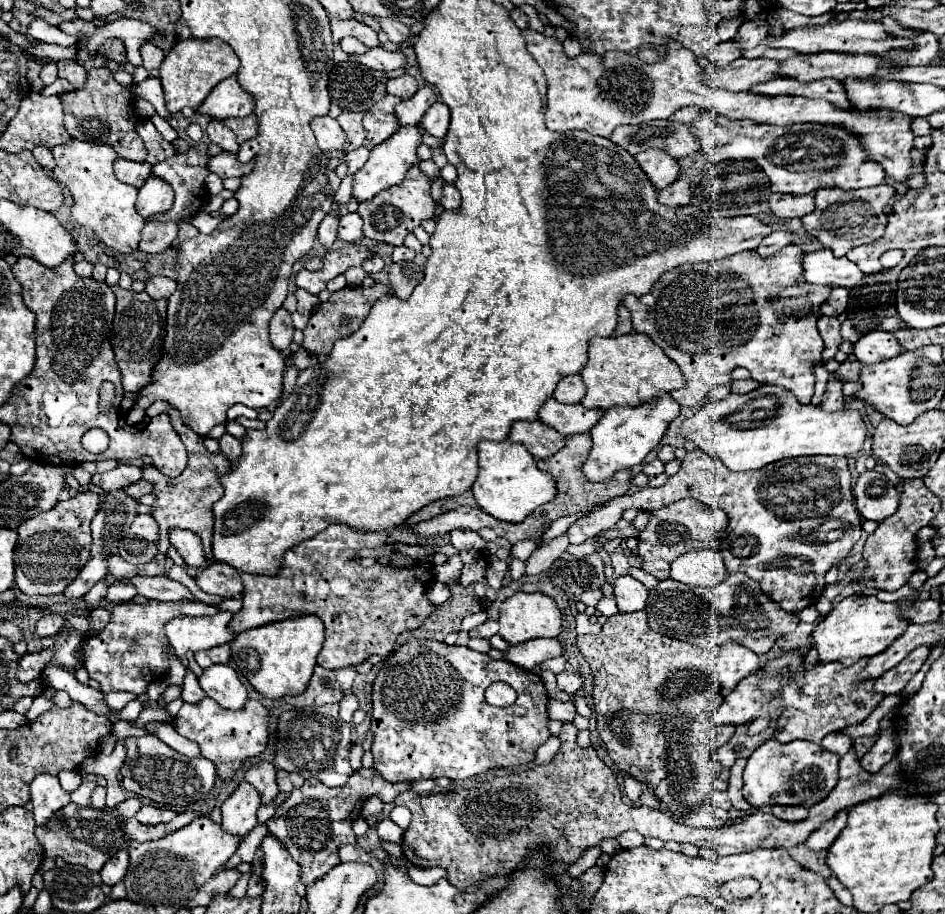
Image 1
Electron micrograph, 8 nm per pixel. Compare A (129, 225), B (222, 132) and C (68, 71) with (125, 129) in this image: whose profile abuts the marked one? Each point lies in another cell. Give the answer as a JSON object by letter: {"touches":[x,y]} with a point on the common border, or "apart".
{"A":{"touches":[97,143]},"B":"apart","C":{"touches":[84,83]}}

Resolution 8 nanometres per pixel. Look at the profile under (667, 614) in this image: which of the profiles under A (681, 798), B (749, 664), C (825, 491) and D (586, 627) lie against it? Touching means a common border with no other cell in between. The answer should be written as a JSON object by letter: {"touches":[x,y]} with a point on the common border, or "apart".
{"A":{"touches":[664,633]},"B":{"touches":[730,639]},"C":{"touches":[764,591]},"D":"apart"}

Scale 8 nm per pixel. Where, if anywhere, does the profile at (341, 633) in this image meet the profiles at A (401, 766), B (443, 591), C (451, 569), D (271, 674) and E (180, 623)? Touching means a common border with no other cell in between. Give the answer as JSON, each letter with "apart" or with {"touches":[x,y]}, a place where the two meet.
{"A":{"touches":[390,653]},"B":{"touches":[427,596]},"C":{"touches":[433,573]},"D":{"touches":[288,618]},"E":{"touches":[228,627]}}

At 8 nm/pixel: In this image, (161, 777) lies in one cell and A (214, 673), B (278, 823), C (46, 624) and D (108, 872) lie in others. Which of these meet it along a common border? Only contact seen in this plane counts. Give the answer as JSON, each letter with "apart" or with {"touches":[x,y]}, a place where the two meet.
{"A":"apart","B":"apart","C":"apart","D":"apart"}

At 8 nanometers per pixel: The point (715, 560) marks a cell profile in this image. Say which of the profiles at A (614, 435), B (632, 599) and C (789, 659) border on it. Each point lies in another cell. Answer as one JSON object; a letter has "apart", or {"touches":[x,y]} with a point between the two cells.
{"A":"apart","B":"apart","C":"apart"}

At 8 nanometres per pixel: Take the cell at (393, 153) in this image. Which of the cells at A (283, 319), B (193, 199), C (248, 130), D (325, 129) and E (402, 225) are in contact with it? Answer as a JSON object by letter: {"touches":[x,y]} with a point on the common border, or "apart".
{"A":"apart","B":"apart","C":"apart","D":"apart","E":{"touches":[390,186]}}

